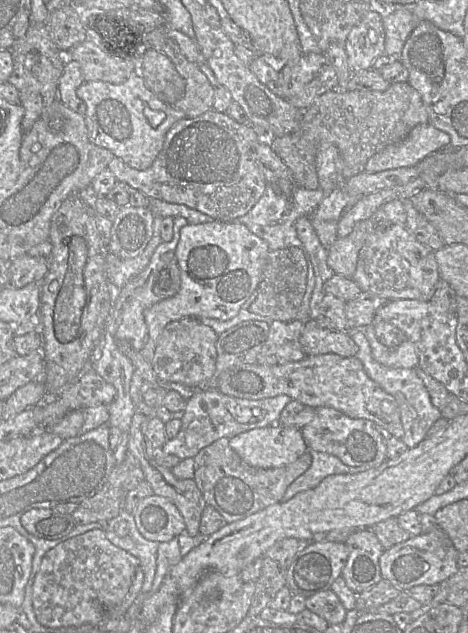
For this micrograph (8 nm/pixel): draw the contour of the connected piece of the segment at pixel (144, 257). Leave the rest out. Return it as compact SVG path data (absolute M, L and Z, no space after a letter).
M155 214L153 235L145 249L136 257L122 259L112 253L107 255L107 278L111 286L122 288L129 280L141 273L149 264L156 248L163 242L161 224L164 217Z

